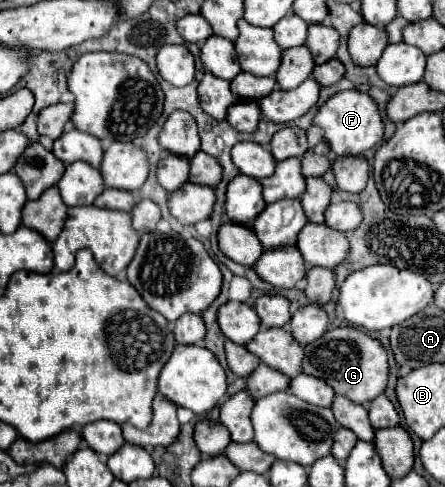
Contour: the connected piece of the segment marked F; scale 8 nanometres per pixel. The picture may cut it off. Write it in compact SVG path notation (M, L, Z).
M359 90L339 92L333 98L329 98L315 114L313 124L325 130L325 140L329 142L331 152L337 156L363 154L365 150L375 148L383 140L383 132L385 132L385 124L375 100Z

